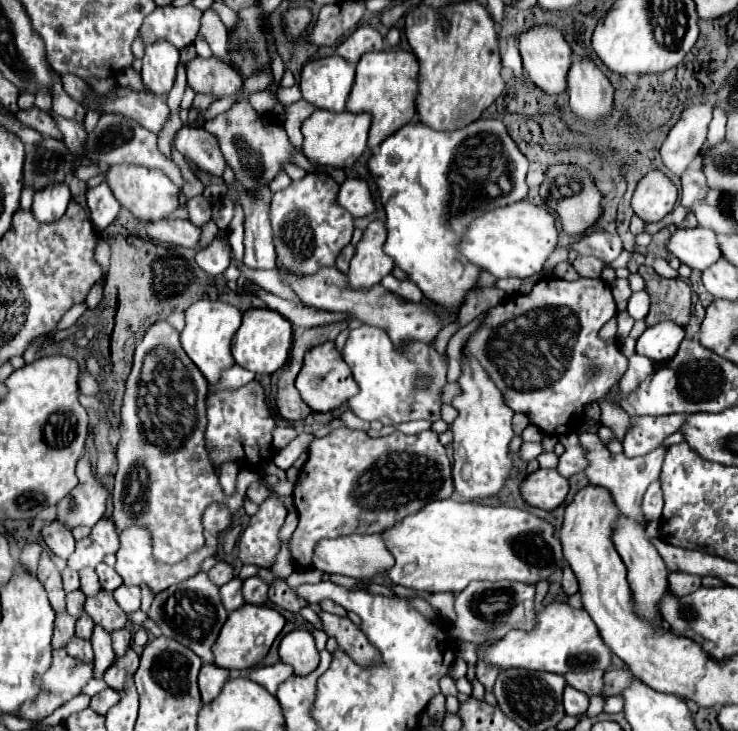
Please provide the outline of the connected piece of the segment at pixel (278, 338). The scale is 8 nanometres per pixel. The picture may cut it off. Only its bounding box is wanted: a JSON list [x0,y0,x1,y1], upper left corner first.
[231,307,291,375]

